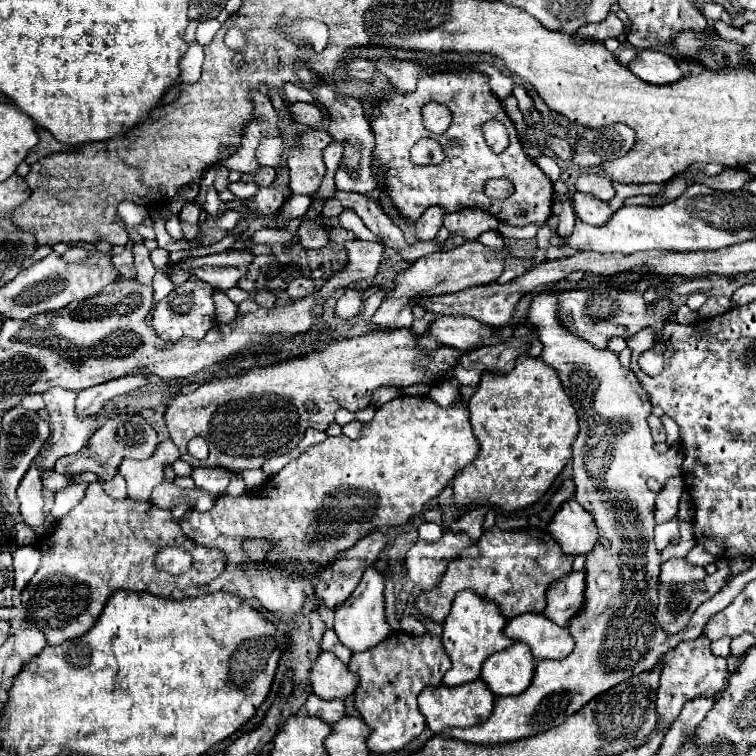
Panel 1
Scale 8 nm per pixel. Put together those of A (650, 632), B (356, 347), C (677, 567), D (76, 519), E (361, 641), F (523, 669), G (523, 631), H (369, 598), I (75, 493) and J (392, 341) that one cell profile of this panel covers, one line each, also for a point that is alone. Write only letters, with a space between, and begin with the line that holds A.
A
B J
C
D
E H
F
G
I

